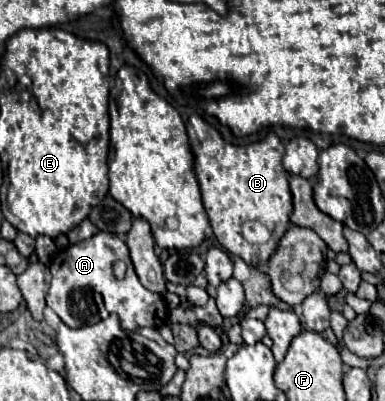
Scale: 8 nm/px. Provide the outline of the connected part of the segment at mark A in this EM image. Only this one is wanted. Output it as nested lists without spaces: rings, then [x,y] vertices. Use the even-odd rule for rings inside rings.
[[[99,231],[93,237],[79,241],[67,251],[61,251],[53,261],[51,261],[51,287],[47,293],[47,305],[61,317],[61,321],[71,327],[85,327],[99,323],[105,317],[105,309],[109,313],[117,313],[121,319],[121,327],[127,331],[135,331],[139,327],[161,327],[165,325],[167,319],[167,305],[161,295],[147,291],[131,265],[129,259],[129,249],[125,241],[121,241],[113,233]],[[115,261],[125,261],[127,265],[127,275],[123,281],[117,281],[113,277],[113,263]]]

